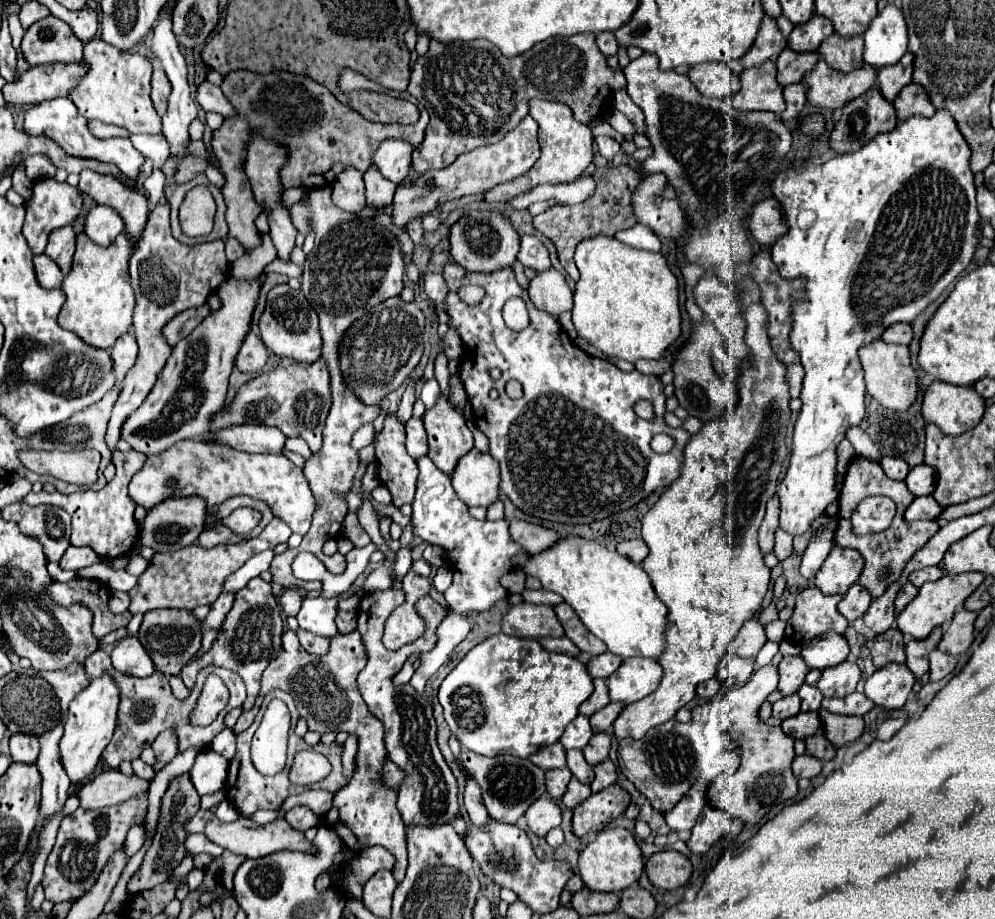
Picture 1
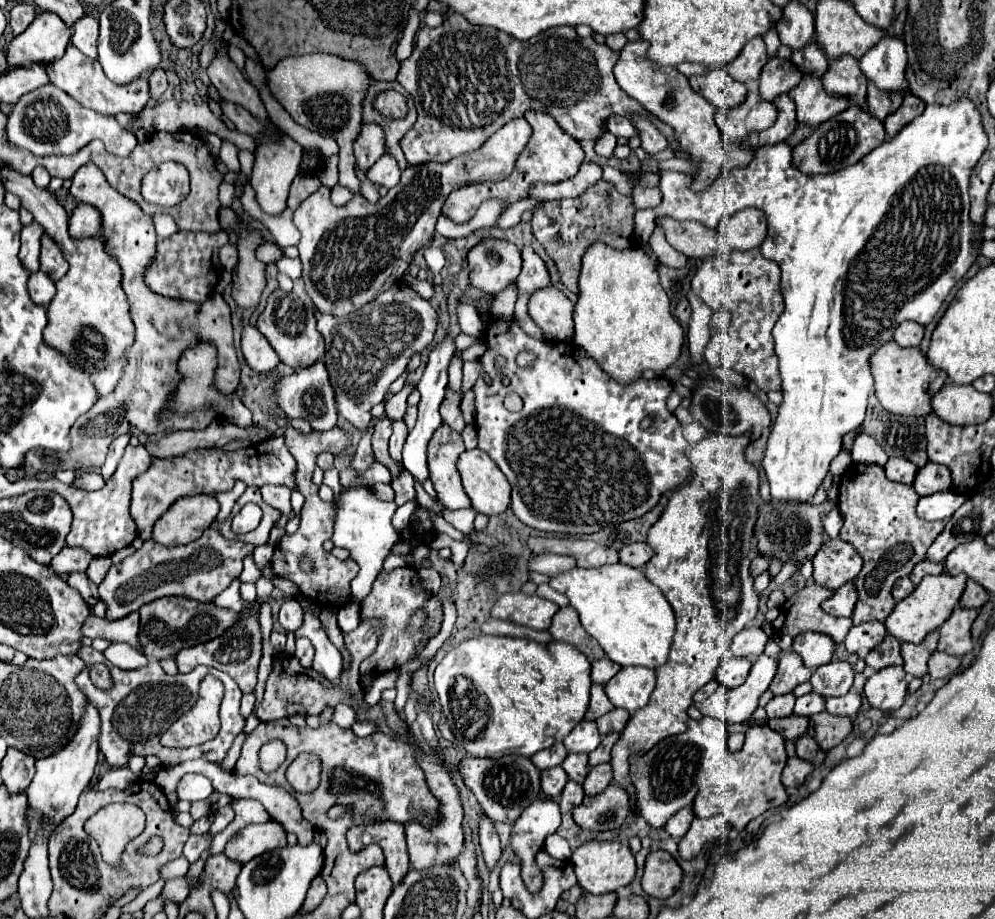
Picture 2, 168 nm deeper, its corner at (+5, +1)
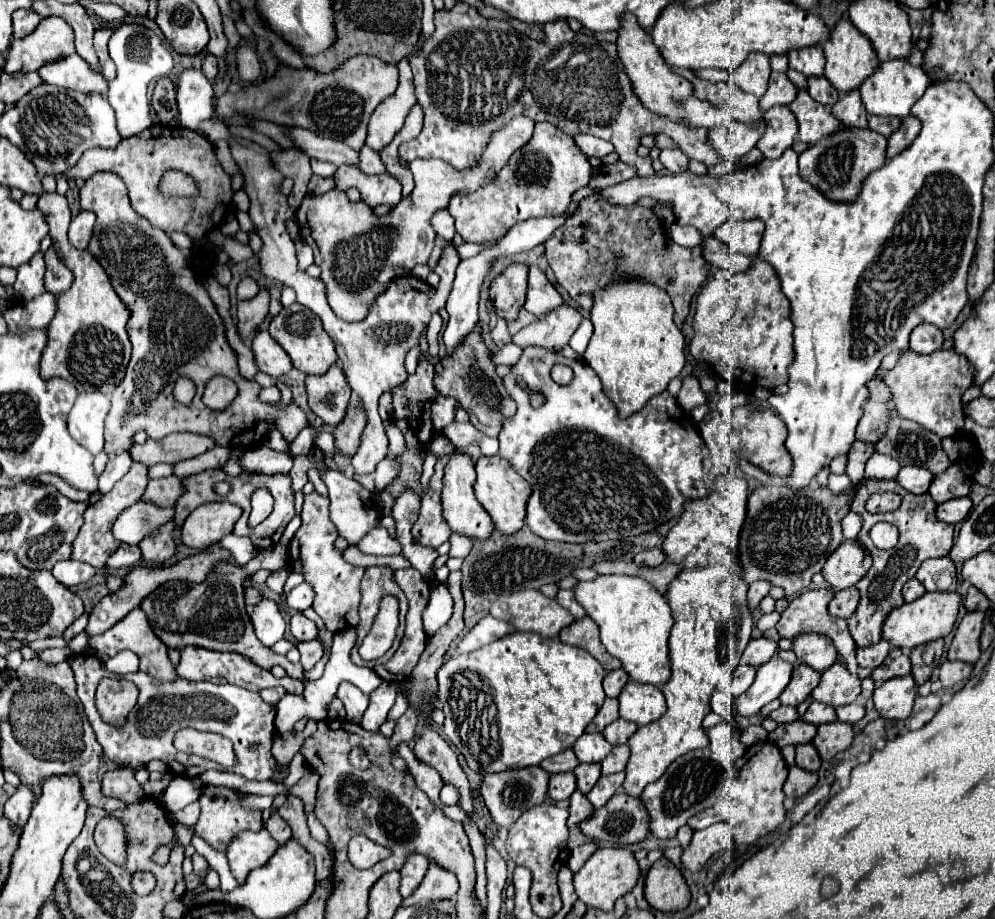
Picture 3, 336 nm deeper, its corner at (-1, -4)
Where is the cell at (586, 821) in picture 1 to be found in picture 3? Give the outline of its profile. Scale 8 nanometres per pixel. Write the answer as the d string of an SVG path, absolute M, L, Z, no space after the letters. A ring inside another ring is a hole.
M616 793L604 807L596 809L588 821L582 821L580 831L592 841L608 841L616 845L640 843L648 835L650 817L640 799Z

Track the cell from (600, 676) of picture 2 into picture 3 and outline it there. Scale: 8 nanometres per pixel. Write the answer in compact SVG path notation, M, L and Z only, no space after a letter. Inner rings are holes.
M616 669L616 671L610 671L606 673L604 677L604 691L608 697L618 697L620 691L624 689L624 685L628 683L628 673L624 669Z

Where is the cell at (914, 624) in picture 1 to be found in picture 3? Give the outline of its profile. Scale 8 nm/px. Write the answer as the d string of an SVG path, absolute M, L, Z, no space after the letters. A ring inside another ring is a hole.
M926 593L924 597L904 603L902 607L892 609L892 613L886 615L882 625L882 639L886 639L892 647L910 651L922 643L942 639L946 637L956 623L960 607L960 595L958 593Z

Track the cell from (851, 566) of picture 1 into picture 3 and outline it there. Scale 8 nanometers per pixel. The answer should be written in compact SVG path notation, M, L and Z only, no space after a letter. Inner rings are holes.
M844 541L826 561L822 575L832 585L832 589L840 591L844 587L856 585L870 569L872 559L858 541Z

